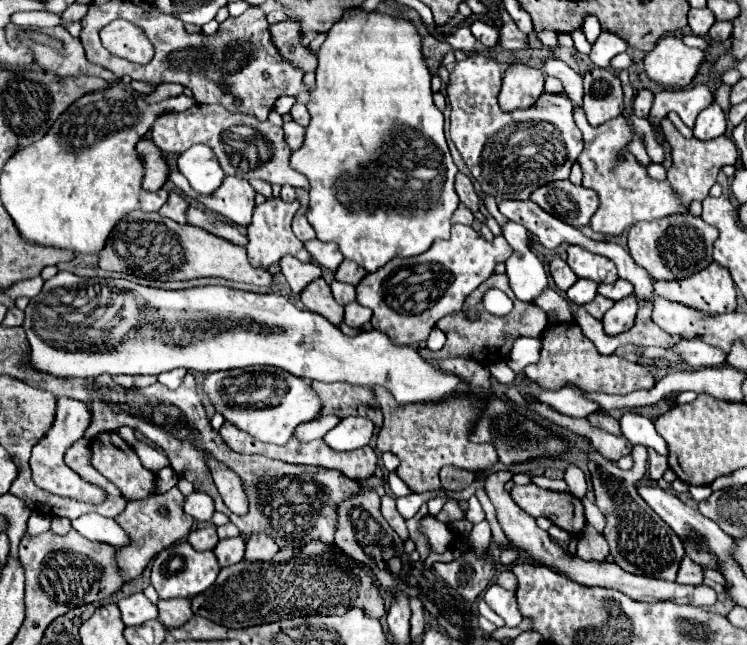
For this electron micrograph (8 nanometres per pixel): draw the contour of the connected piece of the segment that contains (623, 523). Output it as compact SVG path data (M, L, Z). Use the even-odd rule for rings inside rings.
M634 446L632 458L634 468L626 472L620 470L614 462L606 460L602 454L598 452L590 454L588 466L596 492L596 506L606 516L604 538L610 544L610 554L614 556L616 564L626 572L674 582L680 562L684 558L684 546L676 536L676 532L668 524L664 524L664 520L660 520L656 512L652 512L652 508L636 492L638 480L642 480L642 476L646 474L648 450L644 446Z

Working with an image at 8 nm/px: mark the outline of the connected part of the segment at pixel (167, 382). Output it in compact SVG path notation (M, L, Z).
M183 368L174 369L166 372L166 374L160 374L158 376L158 382L162 382L167 388L174 390L180 386L185 374L186 370Z

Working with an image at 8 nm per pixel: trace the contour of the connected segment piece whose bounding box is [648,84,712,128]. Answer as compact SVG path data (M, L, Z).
M700 84L686 90L663 90L654 97L654 106L648 120L662 120L668 112L676 112L688 128L694 128L696 116L712 104L710 88Z

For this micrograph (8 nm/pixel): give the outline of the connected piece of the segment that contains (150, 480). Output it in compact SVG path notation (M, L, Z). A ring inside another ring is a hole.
M116 432L96 436L92 442L92 464L102 476L122 488L128 500L154 494L156 476L140 464L134 450Z

